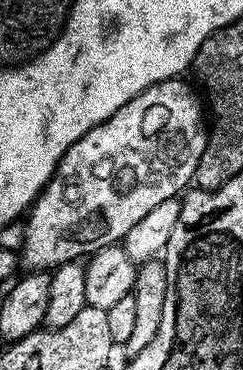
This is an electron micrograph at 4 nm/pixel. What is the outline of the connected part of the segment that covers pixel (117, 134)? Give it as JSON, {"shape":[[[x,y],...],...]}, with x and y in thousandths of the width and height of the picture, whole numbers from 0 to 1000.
{"shape":[[[737,208],[683,214],[564,251],[547,273],[498,284],[498,295],[416,338],[366,349],[350,370],[259,416],[210,486],[177,503],[103,581],[111,616],[95,624],[86,711],[115,735],[193,732],[255,711],[337,703],[432,651],[486,659],[621,565],[687,535],[724,535],[798,486],[811,435],[827,435],[827,414],[844,414],[856,346],[823,259],[815,268],[798,241],[753,219]]]}

